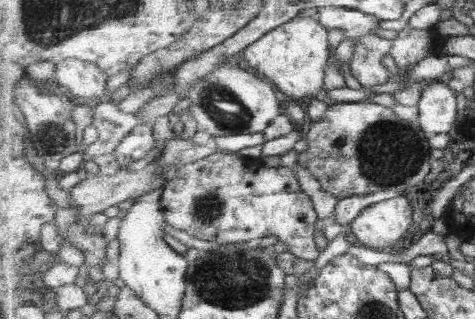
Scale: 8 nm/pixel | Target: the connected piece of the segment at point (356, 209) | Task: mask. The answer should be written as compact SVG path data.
M385 188L379 192L372 192L371 194L342 198L337 203L336 213L333 217L336 218L337 224L341 224L341 226L351 225L353 224L353 220L366 208L401 196L401 194L403 194L403 189Z

